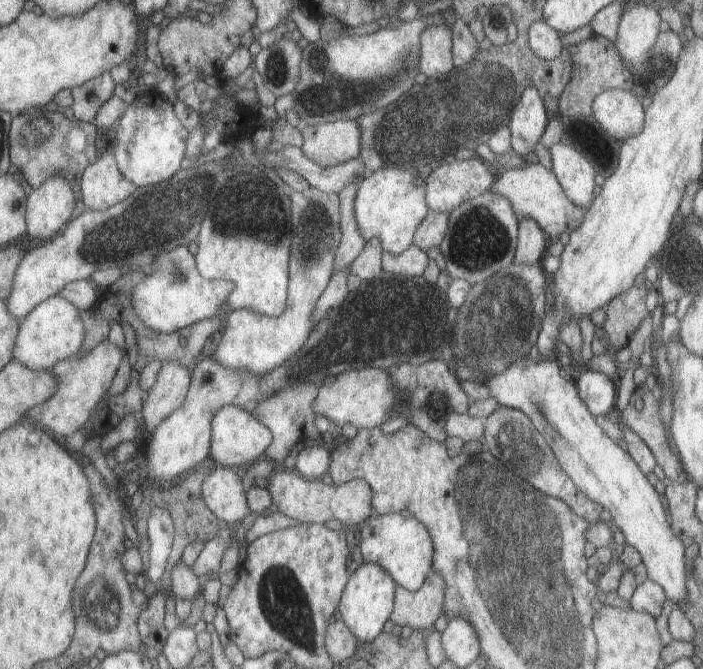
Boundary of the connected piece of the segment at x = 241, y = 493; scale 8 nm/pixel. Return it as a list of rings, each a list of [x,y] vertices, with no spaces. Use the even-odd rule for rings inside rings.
[[[215,466],[205,482],[205,502],[229,528],[239,526],[249,514],[253,514],[245,478],[237,474],[237,468]]]

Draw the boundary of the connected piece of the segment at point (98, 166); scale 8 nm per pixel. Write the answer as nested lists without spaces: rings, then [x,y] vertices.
[[[115,142],[109,144],[99,162],[87,168],[81,184],[83,202],[89,210],[109,210],[115,204],[121,204],[121,200],[133,196],[137,188],[139,186],[121,172]]]

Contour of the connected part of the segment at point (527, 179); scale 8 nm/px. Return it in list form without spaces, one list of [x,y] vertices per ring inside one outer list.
[[[527,164],[525,168],[513,168],[505,172],[499,170],[497,182],[489,190],[497,196],[505,196],[511,202],[515,216],[535,220],[535,224],[539,224],[539,228],[543,228],[543,232],[547,232],[553,242],[561,236],[561,232],[573,234],[583,224],[583,218],[587,214],[585,208],[579,208],[567,200],[567,194],[563,192],[557,176],[543,164]]]

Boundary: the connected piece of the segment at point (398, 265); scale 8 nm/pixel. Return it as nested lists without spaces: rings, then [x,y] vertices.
[[[413,244],[411,248],[407,248],[403,254],[391,254],[391,252],[383,252],[383,258],[381,258],[381,264],[383,264],[383,270],[387,272],[393,272],[395,276],[423,276],[427,264],[431,260],[427,258],[425,250],[419,248],[417,244]]]

